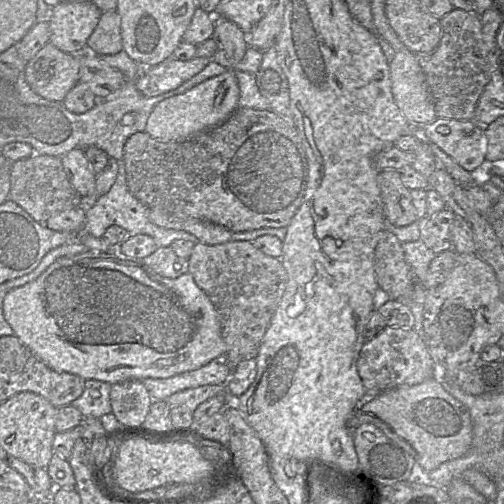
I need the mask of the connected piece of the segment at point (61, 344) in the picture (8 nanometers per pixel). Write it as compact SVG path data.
M111 248L107 252L89 250L56 259L37 279L9 291L4 299L3 311L14 335L42 363L57 373L75 374L84 380L98 380L114 385L128 380L168 378L198 369L214 359L223 359L226 354L226 343L222 337L219 315L207 294L196 284L189 271L177 278L167 278L147 267L141 259L124 255L119 248Z

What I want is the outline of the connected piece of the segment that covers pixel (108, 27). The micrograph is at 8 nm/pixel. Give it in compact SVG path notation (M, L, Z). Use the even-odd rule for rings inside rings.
M116 10L104 11L87 40L87 50L98 56L114 55L123 50L121 17Z

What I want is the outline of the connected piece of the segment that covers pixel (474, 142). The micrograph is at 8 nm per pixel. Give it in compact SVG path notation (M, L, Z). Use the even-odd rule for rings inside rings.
M437 118L430 124L422 125L420 136L423 140L436 144L467 171L475 170L486 160L484 156L484 131L476 126L474 120Z

